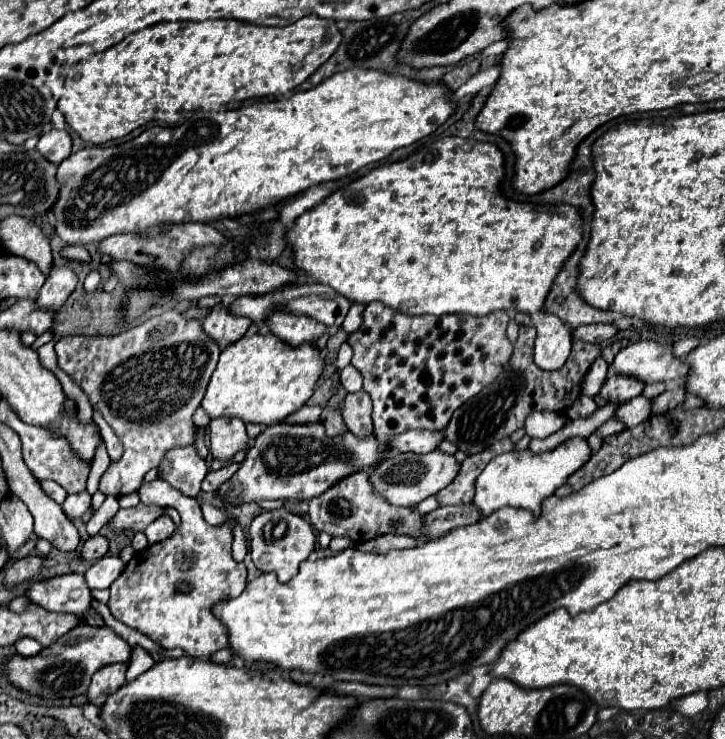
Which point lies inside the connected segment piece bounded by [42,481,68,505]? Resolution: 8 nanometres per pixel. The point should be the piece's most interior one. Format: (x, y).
(52, 487)

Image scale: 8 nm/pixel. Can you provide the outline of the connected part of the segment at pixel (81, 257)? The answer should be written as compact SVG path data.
M66 245L60 251L60 255L66 257L66 259L70 259L70 261L76 261L76 263L84 263L84 265L90 265L92 263L92 257L86 251L86 247L70 247L70 245Z

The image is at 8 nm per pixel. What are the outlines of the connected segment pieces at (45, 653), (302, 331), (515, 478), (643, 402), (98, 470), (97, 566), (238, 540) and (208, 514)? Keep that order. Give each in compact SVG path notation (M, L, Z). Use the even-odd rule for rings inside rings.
M80 623L76 625L76 629L70 629L58 641L54 641L50 647L44 647L34 657L22 657L18 653L6 657L2 669L8 681L20 691L38 695L42 699L72 699L76 695L86 693L90 677L102 665L120 661L128 663L130 651L132 647L110 627L92 627L88 623Z
M276 313L276 317L268 321L268 327L276 337L280 337L290 347L314 343L328 329L328 325L312 321L310 317L288 317L288 313Z
M572 437L564 443L560 443L556 449L546 451L546 453L530 453L526 451L518 451L518 453L502 453L498 457L494 457L486 469L480 473L478 481L476 481L476 495L474 495L474 505L480 509L480 519L486 519L488 515L492 515L494 511L502 509L502 507L520 507L526 509L534 515L540 513L542 501L550 495L554 495L554 491L558 487L562 487L568 477L580 469L580 465L584 465L584 461L588 461L590 457L590 447L586 443L586 439L582 437Z
M634 397L632 401L622 403L614 413L614 419L622 421L626 429L642 423L648 417L650 417L650 399L644 399L644 397Z
M103 442L96 449L90 472L90 479L88 479L88 485L86 485L86 491L88 491L90 495L94 495L94 493L98 491L100 478L108 468L109 464L110 458L107 453L106 444Z
M106 555L106 557L98 559L84 573L84 579L86 579L86 583L94 583L94 589L108 589L118 579L122 569L124 569L124 561L120 557Z
M236 525L234 529L234 543L232 543L232 553L234 553L234 559L238 561L244 561L246 553L248 553L248 547L246 547L246 537L240 529L240 525Z
M201 503L201 509L204 517L206 517L206 522L210 525L221 525L229 521L229 518L220 509L216 509L213 505Z

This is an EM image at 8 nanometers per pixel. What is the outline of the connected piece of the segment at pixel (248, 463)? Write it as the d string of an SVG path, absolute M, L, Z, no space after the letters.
M276 423L266 427L266 431L262 431L256 437L238 473L216 491L216 499L230 505L242 505L264 499L304 501L318 497L320 493L330 489L334 481L340 481L350 473L374 467L384 457L386 457L384 443L378 443L374 437L358 439L356 435L346 433L340 439L328 439L324 435L322 423L308 425Z

